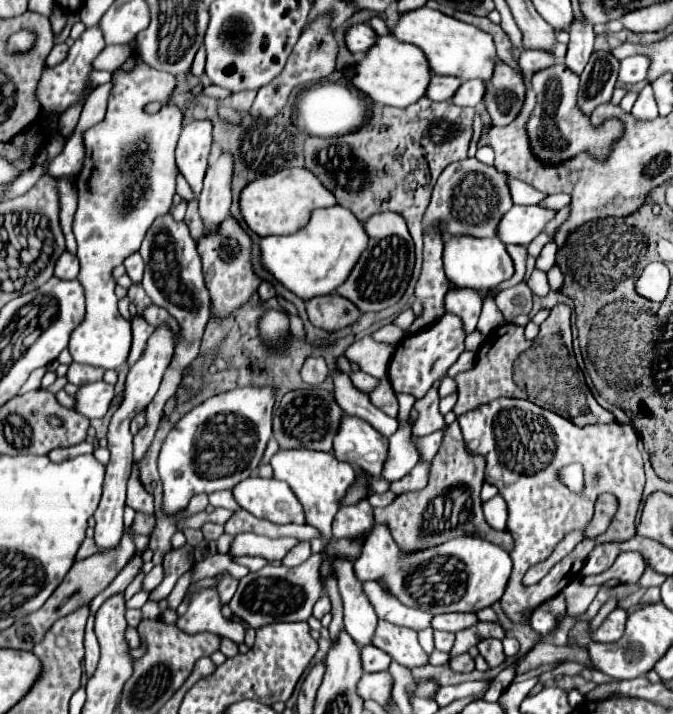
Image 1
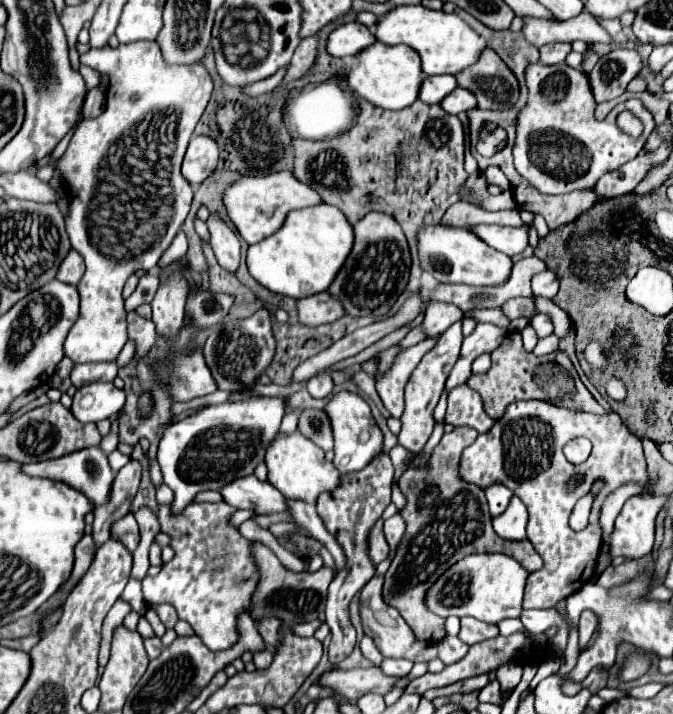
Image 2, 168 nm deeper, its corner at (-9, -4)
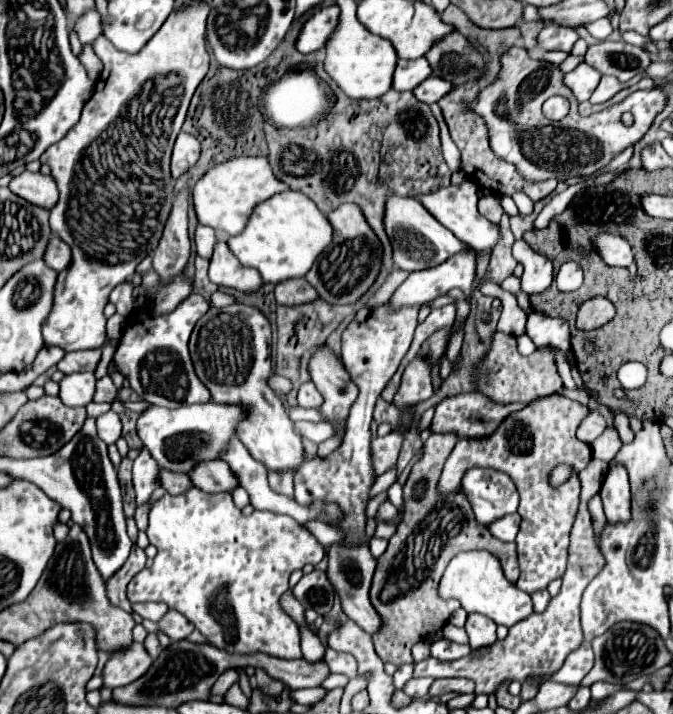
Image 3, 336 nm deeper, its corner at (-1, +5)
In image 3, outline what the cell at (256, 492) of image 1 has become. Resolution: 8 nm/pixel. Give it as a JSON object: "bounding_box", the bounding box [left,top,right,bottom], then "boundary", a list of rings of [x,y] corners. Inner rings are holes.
{"bounding_box":[190,460,238,492],"boundary":[[[208,460],[200,462],[190,470],[190,482],[192,486],[204,490],[204,492],[230,492],[238,486],[238,480],[226,462],[222,460]]]}

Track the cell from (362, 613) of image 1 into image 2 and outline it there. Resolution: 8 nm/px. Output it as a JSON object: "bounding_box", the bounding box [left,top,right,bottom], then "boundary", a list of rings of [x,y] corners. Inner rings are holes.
{"bounding_box":[288,501,346,569],"boundary":[[[288,501],[288,507],[290,507],[290,513],[294,515],[296,523],[300,523],[304,529],[308,529],[308,533],[312,537],[316,537],[332,553],[332,557],[336,561],[336,569],[344,567],[346,565],[346,555],[342,551],[342,545],[338,543],[338,539],[334,539],[330,535],[330,531],[326,531],[326,527],[322,527],[322,519],[318,519],[316,507],[308,505],[304,501]]]}

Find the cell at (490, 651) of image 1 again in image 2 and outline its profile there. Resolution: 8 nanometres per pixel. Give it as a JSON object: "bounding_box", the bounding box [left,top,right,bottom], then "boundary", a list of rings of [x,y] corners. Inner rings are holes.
{"bounding_box":[496,663,522,691],"boundary":[[[502,663],[496,671],[496,679],[500,681],[502,691],[512,691],[522,677],[522,665],[520,663]]]}

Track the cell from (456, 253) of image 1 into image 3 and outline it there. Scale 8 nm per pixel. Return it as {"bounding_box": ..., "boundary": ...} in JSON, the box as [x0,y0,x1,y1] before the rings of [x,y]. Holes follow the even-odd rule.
{"bounding_box":[384,196,466,272],"boundary":[[[390,196],[386,198],[386,218],[384,218],[384,230],[392,244],[392,260],[396,268],[402,268],[406,272],[424,270],[442,264],[450,256],[462,252],[466,244],[462,244],[450,230],[446,230],[438,220],[414,198],[404,196]]]}

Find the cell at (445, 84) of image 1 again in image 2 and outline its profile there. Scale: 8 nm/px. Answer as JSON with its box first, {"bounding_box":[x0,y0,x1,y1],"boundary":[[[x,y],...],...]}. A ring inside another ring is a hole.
{"bounding_box":[418,75,458,103],"boundary":[[[452,75],[426,77],[418,99],[424,103],[442,103],[442,99],[446,95],[450,95],[450,91],[454,91],[456,87],[458,87],[458,83],[456,83],[456,77],[452,77]]]}

